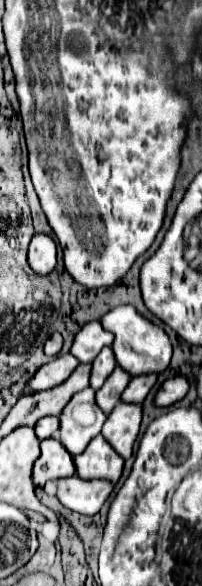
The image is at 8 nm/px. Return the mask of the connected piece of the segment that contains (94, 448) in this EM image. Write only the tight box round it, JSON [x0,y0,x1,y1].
[74,435,124,483]

